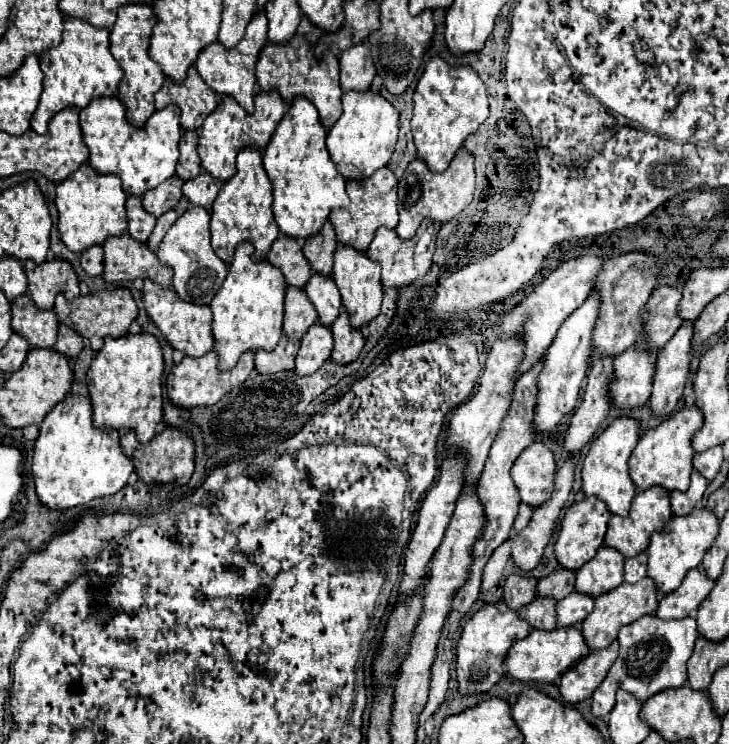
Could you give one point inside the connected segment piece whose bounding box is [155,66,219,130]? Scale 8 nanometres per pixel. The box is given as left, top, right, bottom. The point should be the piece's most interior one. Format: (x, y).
(197, 101)

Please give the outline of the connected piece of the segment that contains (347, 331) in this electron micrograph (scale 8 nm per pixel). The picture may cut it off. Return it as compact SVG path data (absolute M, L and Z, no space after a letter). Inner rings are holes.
M341 310L341 314L337 316L337 320L331 326L333 338L335 338L335 348L333 348L333 360L337 364L349 364L353 362L361 348L365 346L365 336L361 334L361 330L349 326L349 314L347 310Z

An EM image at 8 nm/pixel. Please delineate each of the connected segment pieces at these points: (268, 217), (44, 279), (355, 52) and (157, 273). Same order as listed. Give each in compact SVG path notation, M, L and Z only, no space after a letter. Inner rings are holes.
M245 146L237 154L237 172L229 180L223 182L213 208L211 208L211 246L221 256L225 264L229 264L239 242L249 240L255 246L255 260L267 258L269 246L279 236L277 224L273 222L273 192L269 186L269 178L263 168L263 154L257 146Z
M53 258L41 264L27 260L25 272L29 280L29 292L39 308L53 308L55 296L63 292L69 300L79 296L79 280L71 262Z
M359 42L339 56L341 66L341 88L343 90L367 90L375 76L375 64L371 58L371 48Z
M127 232L121 236L109 236L103 244L105 250L105 282L135 280L135 278L155 278L161 286L171 286L173 268L159 262L155 250L147 242L133 240Z

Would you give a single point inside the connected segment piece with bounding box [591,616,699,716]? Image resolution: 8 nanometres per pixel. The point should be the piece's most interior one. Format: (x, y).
(653, 654)

